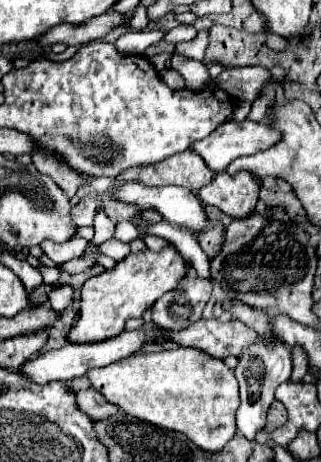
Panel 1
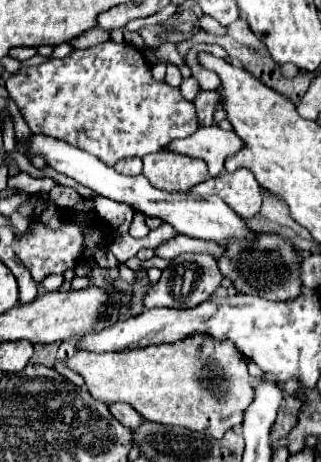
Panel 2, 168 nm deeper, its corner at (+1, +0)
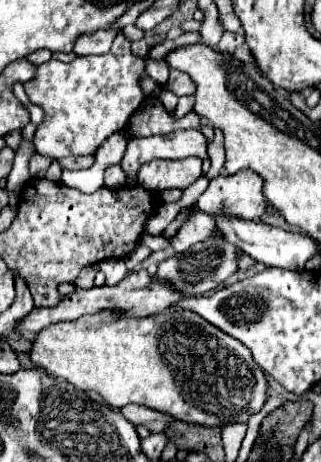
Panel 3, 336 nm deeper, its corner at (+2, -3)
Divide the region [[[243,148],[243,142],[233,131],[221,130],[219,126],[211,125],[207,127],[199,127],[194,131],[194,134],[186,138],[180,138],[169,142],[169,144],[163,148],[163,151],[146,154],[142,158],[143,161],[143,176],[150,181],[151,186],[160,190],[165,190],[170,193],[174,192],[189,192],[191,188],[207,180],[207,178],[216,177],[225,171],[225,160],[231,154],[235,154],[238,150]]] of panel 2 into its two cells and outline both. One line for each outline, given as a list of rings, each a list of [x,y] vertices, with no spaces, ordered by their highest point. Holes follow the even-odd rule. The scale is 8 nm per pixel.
[[[219,126],[199,127],[194,134],[169,142],[164,152],[173,152],[206,162],[208,173],[216,177],[225,171],[225,160],[243,148],[243,142],[233,131],[221,130]]]
[[[154,152],[142,158],[143,176],[151,186],[170,193],[189,192],[210,177],[206,162],[173,152]]]

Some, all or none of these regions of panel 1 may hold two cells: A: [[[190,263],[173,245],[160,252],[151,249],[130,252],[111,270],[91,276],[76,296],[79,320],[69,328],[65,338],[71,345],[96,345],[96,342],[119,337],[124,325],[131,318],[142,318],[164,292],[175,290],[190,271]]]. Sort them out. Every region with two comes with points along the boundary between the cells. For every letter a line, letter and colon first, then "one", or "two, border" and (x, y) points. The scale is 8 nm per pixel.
A: one

